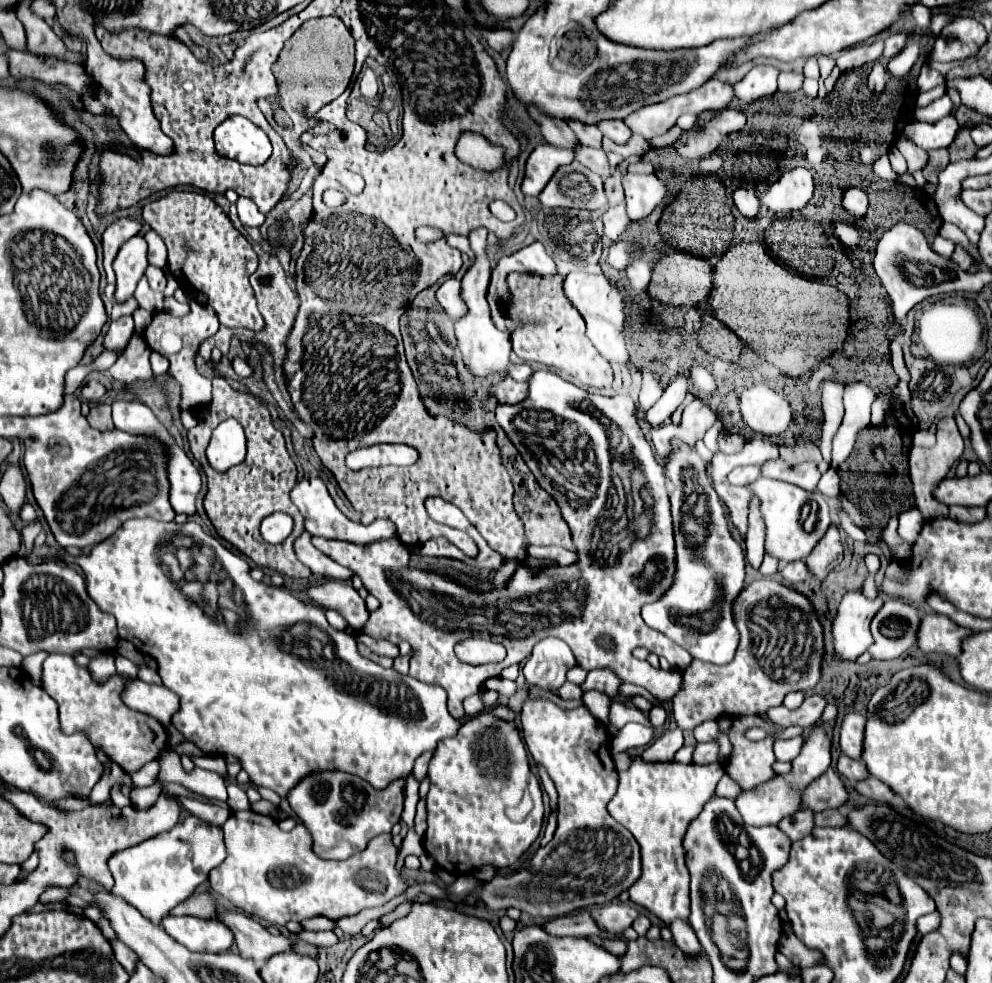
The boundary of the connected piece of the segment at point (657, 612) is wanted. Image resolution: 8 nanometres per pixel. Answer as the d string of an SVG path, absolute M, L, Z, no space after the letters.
M680 447L668 461L666 471L670 485L670 503L672 503L672 520L674 538L676 541L676 571L673 574L673 584L656 603L642 607L642 617L646 625L664 633L674 643L684 647L692 657L726 665L734 659L740 633L734 623L732 605L740 591L744 589L744 549L732 539L728 529L728 519L724 513L724 505L716 495L714 487L710 485L704 469L704 461L698 457L696 451L688 447Z

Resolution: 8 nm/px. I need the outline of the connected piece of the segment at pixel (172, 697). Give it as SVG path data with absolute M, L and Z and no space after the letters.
M140 679L128 681L124 703L140 713L150 713L162 725L168 725L172 715L180 709L180 697L164 685L148 685Z

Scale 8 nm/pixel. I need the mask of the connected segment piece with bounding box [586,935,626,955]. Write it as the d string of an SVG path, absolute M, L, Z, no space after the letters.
M590 935L586 939L590 939L592 943L596 943L600 947L606 947L606 951L616 953L616 955L624 953L624 949L626 949L626 941L624 939L604 939L604 937L598 937L598 935Z

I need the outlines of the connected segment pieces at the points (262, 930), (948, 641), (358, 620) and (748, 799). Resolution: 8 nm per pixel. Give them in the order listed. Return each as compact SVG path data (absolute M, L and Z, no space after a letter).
M220 911L220 919L232 929L234 941L238 945L238 953L242 957L252 957L256 963L268 961L268 957L276 953L290 951L294 947L294 941L284 935L272 935L264 925L260 925L256 919L236 913L236 911Z
M926 613L922 615L920 627L918 627L918 639L916 645L922 653L944 653L958 657L960 655L960 641L970 631L964 627L958 627L948 617L938 613Z
M330 579L318 587L308 587L302 593L318 607L338 611L356 633L360 633L368 623L370 613L366 609L366 603L348 581Z
M814 729L810 737L804 741L804 747L800 755L792 761L792 769L786 775L776 775L764 785L758 785L756 789L744 791L736 799L736 807L748 825L778 825L784 817L790 817L800 809L800 797L804 789L822 773L826 773L830 767L830 737L822 729Z

